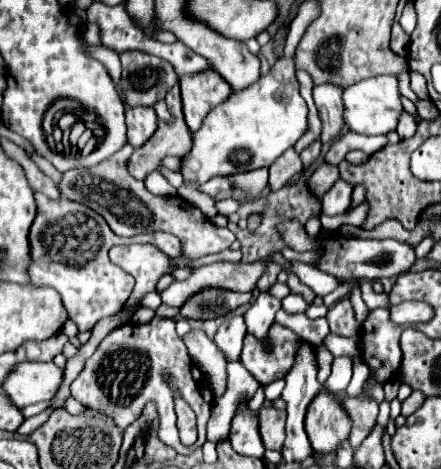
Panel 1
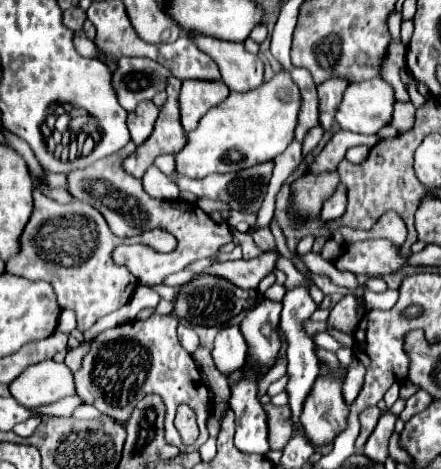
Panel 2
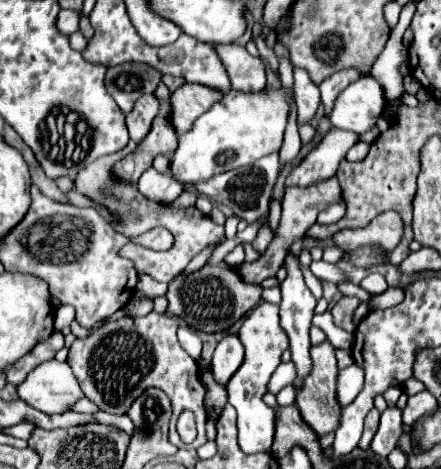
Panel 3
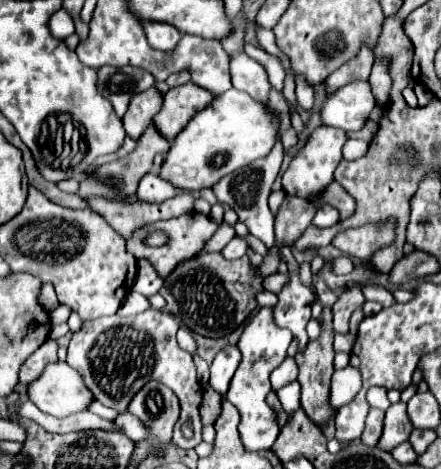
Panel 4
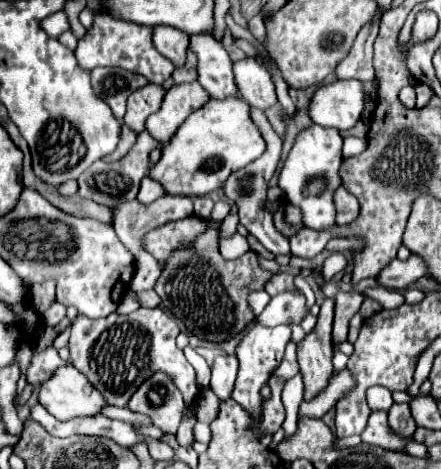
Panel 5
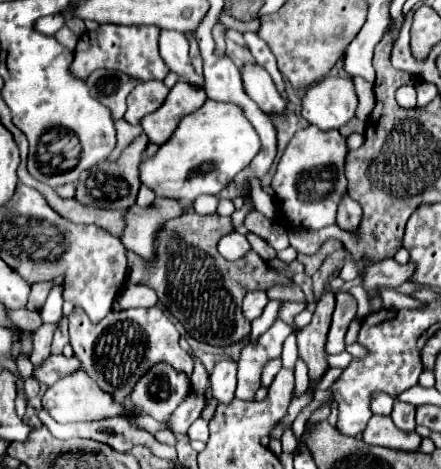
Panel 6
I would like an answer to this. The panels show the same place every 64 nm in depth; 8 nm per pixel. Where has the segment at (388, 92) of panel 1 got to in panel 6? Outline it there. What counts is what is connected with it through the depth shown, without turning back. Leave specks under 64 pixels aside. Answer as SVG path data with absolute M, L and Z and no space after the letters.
M328 76L308 88L302 100L302 116L320 130L342 128L354 118L358 96L352 78Z

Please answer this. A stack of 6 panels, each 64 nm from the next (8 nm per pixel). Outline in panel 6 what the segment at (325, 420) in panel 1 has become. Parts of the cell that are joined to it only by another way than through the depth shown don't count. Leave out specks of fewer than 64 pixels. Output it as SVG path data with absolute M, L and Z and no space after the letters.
M324 292L322 298L318 300L312 322L306 328L300 328L296 334L298 336L298 354L308 366L308 376L310 376L308 392L314 390L316 382L328 370L328 352L326 352L324 344L326 344L332 312L334 312L334 294Z

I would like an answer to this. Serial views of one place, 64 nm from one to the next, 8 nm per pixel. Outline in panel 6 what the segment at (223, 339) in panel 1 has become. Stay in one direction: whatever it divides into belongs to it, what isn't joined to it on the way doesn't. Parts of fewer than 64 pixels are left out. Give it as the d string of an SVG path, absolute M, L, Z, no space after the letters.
M222 358L214 364L214 370L210 374L210 388L212 396L222 402L230 404L234 400L236 390L236 362L230 358Z

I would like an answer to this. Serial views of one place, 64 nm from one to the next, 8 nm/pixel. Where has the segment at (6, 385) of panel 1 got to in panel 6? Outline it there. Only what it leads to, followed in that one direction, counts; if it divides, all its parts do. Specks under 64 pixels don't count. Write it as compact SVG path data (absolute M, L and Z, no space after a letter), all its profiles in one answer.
M84 370L70 372L68 376L60 378L56 384L52 384L46 390L46 394L42 396L42 406L56 422L62 422L62 424L66 424L66 422L94 422L94 420L102 420L106 416L128 414L124 404L118 404L108 392L102 392L98 388L98 384L86 376Z

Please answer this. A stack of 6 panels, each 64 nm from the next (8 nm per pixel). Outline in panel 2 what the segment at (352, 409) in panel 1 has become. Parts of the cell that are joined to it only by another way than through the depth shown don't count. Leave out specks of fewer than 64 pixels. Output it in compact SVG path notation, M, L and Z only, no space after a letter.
M376 406L366 408L360 414L360 436L356 438L356 452L360 452L364 448L364 442L368 440L368 436L372 434L372 428L376 426L376 420L380 416L380 410L376 410Z

